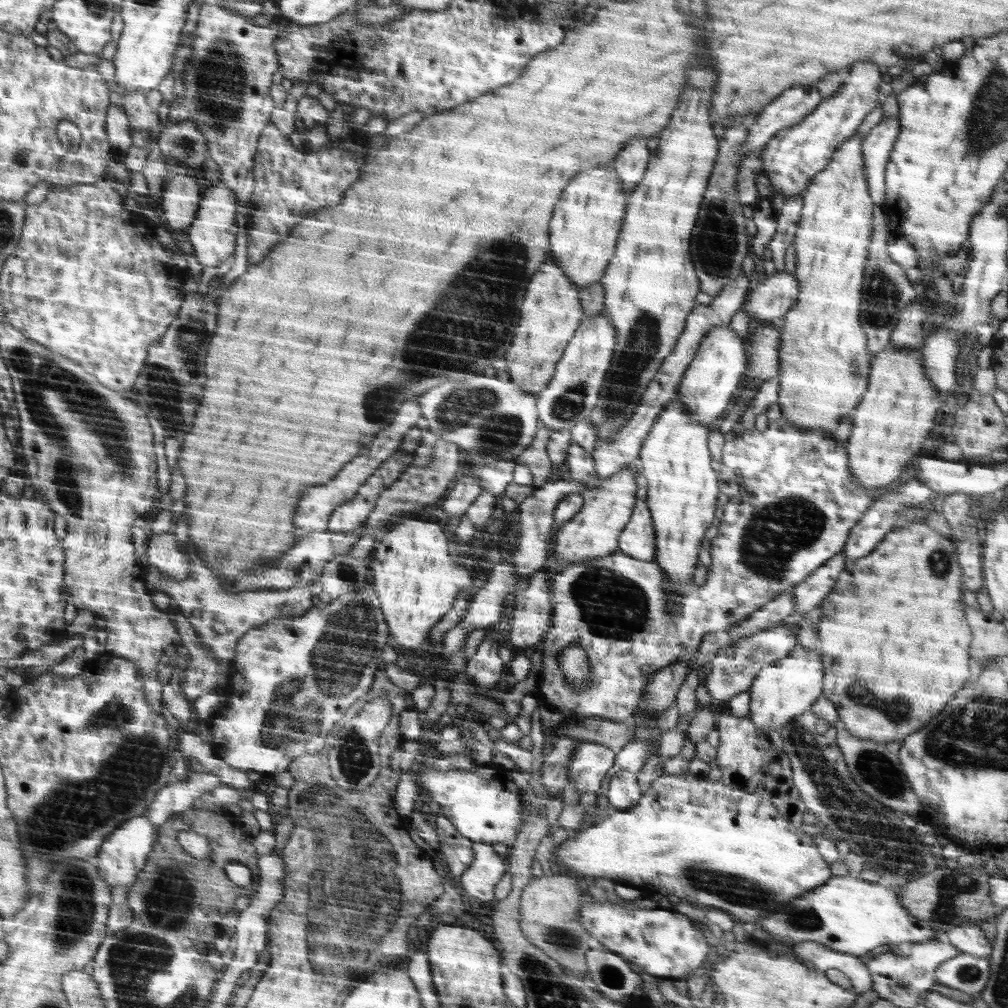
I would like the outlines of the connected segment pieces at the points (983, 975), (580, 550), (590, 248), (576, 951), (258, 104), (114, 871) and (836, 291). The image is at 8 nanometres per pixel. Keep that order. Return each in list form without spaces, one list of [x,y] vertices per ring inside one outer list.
[[[960,953],[935,968],[936,984],[945,984],[971,996],[981,994],[990,974],[991,957]]]
[[[624,467],[612,476],[602,479],[598,487],[582,492],[585,505],[571,521],[557,527],[553,535],[554,552],[556,552],[556,571],[560,567],[572,565],[590,557],[606,556],[619,548],[619,536],[631,520],[635,510],[636,490],[638,484],[635,467]]]
[[[614,162],[582,170],[572,178],[568,194],[555,205],[550,222],[550,256],[566,271],[566,275],[578,285],[588,287],[600,281],[615,256],[620,230],[627,214],[630,191],[623,188],[623,182],[613,169]]]
[[[561,874],[533,877],[528,881],[527,888],[523,890],[520,908],[520,927],[523,934],[577,977],[588,974],[584,954],[590,950],[588,930],[584,930],[583,923],[580,922],[580,907],[578,884],[572,880],[571,874]]]
[[[205,2],[193,34],[194,58],[186,72],[186,98],[170,104],[171,124],[197,122],[208,138],[212,158],[222,168],[222,180],[236,190],[242,206],[248,206],[256,190],[255,160],[260,136],[272,118],[276,118],[276,110],[280,110],[280,102],[272,94],[276,74],[280,74],[280,62],[272,44],[284,27],[282,17],[268,26],[260,26],[235,10]]]
[[[146,812],[146,814],[126,822],[111,837],[108,837],[92,862],[97,866],[100,874],[104,874],[104,880],[110,882],[110,886],[131,887],[138,880],[138,876],[146,867],[156,843],[159,842],[159,838],[156,838],[156,834],[159,833],[159,828],[156,827],[156,824],[152,824],[152,820]]]
[[[854,134],[848,138],[827,165],[827,169],[812,178],[810,186],[803,194],[802,220],[799,221],[793,246],[796,250],[796,270],[800,292],[796,304],[784,314],[780,326],[782,330],[779,346],[780,391],[776,403],[780,405],[781,416],[790,419],[802,429],[824,429],[835,435],[836,427],[853,411],[871,378],[872,360],[875,355],[866,350],[866,335],[860,326],[860,300],[862,300],[862,280],[866,270],[872,234],[872,210],[875,202],[868,193],[865,162],[861,153],[861,137]]]

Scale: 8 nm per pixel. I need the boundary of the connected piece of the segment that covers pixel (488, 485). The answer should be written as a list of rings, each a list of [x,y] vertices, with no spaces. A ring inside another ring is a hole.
[[[500,459],[489,465],[480,465],[472,470],[478,475],[482,490],[494,493],[496,496],[504,494],[506,486],[512,482],[516,460]]]

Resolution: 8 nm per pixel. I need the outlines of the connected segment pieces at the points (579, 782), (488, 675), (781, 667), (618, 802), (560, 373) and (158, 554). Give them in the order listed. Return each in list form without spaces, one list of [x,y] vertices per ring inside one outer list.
[[[592,741],[578,742],[578,748],[574,750],[568,764],[568,783],[574,784],[579,794],[588,790],[597,792],[612,766],[614,766],[614,751],[610,747]]]
[[[511,590],[505,595],[499,620],[490,627],[476,654],[468,660],[465,667],[466,673],[470,675],[472,683],[480,693],[487,692],[500,680],[505,663],[499,658],[499,648],[508,643],[511,621],[507,618],[512,614],[515,603],[518,604],[516,597],[520,594],[519,590]]]
[[[796,646],[787,658],[760,670],[748,690],[751,698],[749,718],[752,723],[761,730],[779,730],[792,719],[806,713],[823,693],[824,667],[820,648],[807,650]]]
[[[617,771],[609,779],[606,794],[609,803],[618,810],[629,809],[642,798],[643,792],[637,781],[637,776],[628,771]]]
[[[604,310],[594,317],[583,318],[578,332],[571,338],[566,352],[563,353],[562,360],[556,365],[555,376],[552,377],[551,382],[544,390],[537,395],[540,425],[546,425],[552,431],[560,431],[560,429],[571,429],[576,423],[588,419],[590,412],[598,402],[599,392],[604,385],[604,380],[606,380],[606,372],[612,366],[614,342],[616,342],[616,329],[614,329],[614,323],[608,319]]]
[[[162,533],[149,537],[148,558],[157,571],[172,576],[175,581],[185,582],[190,576],[192,562],[178,548],[175,533]]]

